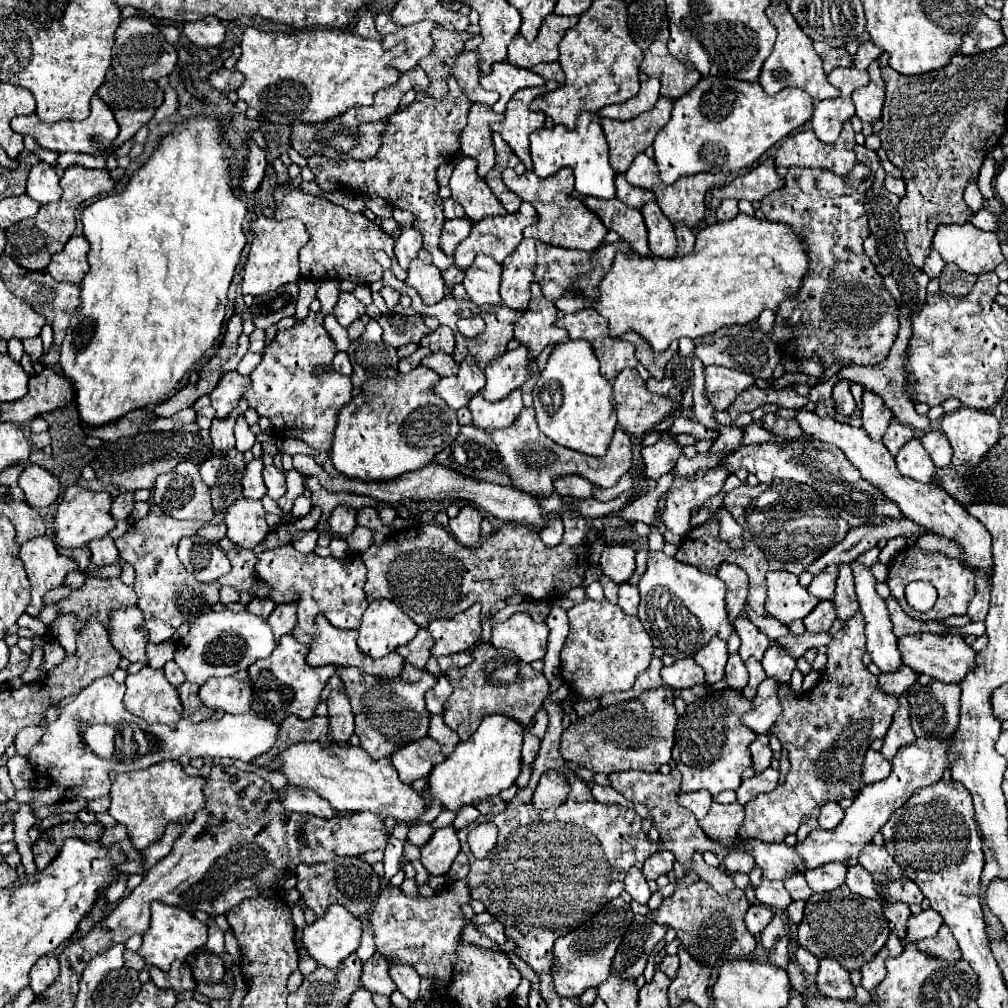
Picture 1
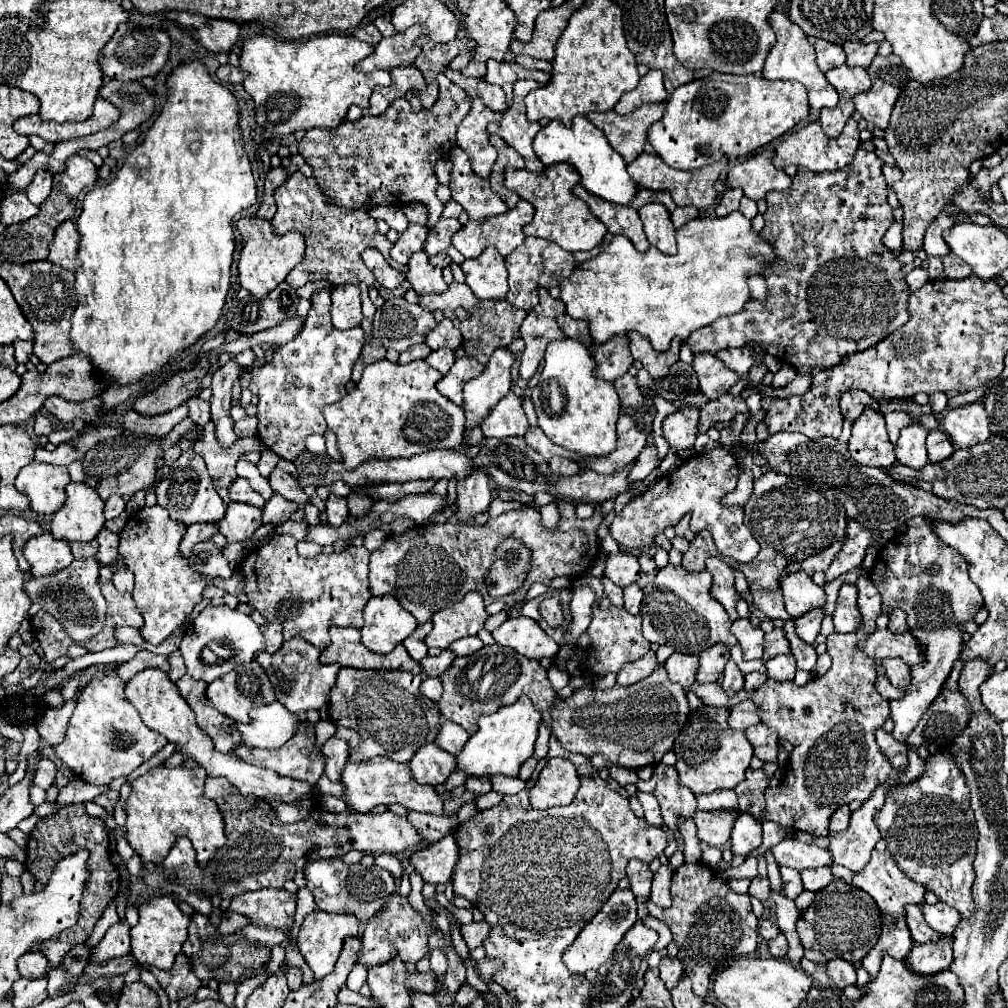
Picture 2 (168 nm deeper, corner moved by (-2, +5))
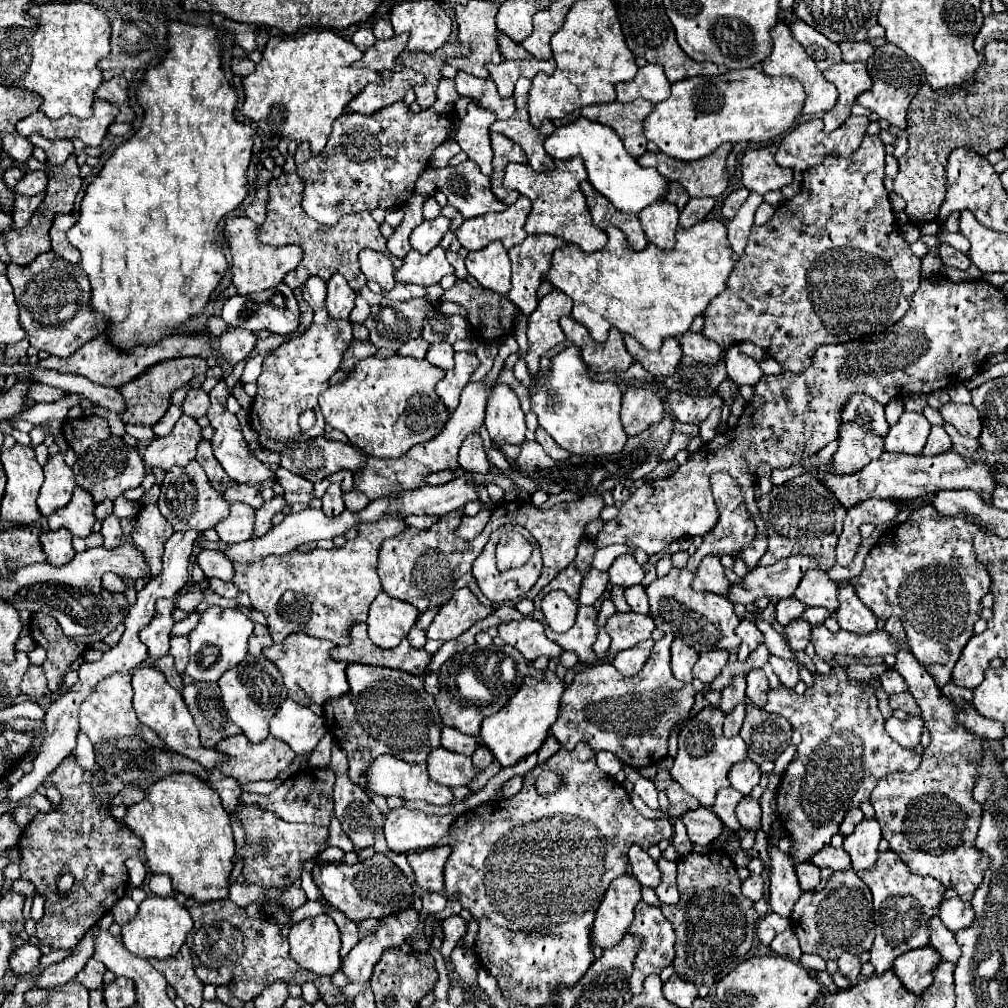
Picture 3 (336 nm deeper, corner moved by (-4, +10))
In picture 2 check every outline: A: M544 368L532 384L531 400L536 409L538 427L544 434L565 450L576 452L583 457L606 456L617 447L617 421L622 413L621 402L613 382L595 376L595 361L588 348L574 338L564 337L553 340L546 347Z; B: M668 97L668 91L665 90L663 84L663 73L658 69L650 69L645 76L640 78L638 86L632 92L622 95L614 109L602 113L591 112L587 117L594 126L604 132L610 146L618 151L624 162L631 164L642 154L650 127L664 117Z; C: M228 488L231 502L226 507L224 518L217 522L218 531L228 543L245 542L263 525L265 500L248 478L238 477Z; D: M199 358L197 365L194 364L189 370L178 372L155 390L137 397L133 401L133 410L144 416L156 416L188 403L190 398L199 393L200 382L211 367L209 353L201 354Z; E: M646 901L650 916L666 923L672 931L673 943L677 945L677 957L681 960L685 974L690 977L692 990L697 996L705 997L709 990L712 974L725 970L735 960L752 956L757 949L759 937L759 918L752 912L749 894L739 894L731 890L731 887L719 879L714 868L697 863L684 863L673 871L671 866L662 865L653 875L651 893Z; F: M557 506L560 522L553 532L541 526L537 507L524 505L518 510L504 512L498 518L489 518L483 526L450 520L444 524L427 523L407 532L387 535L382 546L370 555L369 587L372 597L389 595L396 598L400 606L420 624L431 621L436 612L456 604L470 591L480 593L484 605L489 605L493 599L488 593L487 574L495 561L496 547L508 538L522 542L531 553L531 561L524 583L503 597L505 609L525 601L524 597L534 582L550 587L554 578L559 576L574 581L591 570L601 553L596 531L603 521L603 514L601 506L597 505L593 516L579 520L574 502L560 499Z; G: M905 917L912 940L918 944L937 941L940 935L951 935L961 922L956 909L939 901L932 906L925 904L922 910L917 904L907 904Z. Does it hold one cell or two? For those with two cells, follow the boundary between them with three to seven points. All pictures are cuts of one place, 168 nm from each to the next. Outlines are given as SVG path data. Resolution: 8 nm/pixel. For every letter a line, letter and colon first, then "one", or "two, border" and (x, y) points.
A: one
B: two, border (665, 101), (643, 103), (636, 109), (623, 114), (613, 111)
C: two, border (231, 502), (243, 501), (261, 509)
D: one
E: two, border (673, 871), (668, 890), (670, 904), (668, 906), (660, 906), (649, 900)
F: one
G: two, border (922, 910), (924, 920), (941, 934)

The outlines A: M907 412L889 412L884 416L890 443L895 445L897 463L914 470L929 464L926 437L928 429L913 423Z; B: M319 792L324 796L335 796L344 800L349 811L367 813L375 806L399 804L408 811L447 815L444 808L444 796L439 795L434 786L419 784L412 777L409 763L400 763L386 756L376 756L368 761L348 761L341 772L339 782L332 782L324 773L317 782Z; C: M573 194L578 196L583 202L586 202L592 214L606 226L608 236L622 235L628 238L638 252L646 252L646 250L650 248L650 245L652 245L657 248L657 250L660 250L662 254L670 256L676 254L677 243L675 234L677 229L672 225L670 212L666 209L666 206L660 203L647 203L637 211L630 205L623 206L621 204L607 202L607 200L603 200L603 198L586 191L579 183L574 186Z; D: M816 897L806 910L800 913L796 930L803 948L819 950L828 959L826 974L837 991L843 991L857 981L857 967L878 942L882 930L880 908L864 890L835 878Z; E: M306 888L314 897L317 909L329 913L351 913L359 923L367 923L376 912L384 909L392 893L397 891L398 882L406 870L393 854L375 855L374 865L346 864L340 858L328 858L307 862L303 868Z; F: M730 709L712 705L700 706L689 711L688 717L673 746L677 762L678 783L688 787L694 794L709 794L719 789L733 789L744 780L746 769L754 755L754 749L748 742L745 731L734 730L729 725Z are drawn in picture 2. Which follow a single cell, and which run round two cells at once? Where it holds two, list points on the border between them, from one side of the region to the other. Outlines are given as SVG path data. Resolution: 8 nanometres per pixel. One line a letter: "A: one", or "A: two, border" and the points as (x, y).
A: two, border (913, 423), (906, 425), (899, 432), (895, 445)
B: one
C: two, border (638, 211), (637, 214), (642, 223), (644, 235), (651, 244)
D: two, border (828, 961), (833, 957), (841, 957), (855, 968)
E: two, border (374, 865), (384, 868), (397, 882)
F: one

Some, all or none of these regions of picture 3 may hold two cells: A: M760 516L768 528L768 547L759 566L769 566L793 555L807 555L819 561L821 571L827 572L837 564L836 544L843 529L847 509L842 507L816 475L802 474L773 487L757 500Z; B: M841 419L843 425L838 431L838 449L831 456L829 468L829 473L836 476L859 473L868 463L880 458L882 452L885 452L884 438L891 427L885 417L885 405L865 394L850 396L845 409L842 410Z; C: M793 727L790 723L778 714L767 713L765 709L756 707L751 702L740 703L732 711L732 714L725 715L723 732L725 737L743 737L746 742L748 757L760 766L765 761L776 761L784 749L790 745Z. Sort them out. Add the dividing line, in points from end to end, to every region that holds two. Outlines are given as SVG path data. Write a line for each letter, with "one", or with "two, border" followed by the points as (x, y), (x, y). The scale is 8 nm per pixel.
A: one
B: two, border (843, 423), (859, 420), (870, 431), (883, 438)
C: two, border (746, 703), (744, 705), (744, 717), (738, 732), (739, 735)

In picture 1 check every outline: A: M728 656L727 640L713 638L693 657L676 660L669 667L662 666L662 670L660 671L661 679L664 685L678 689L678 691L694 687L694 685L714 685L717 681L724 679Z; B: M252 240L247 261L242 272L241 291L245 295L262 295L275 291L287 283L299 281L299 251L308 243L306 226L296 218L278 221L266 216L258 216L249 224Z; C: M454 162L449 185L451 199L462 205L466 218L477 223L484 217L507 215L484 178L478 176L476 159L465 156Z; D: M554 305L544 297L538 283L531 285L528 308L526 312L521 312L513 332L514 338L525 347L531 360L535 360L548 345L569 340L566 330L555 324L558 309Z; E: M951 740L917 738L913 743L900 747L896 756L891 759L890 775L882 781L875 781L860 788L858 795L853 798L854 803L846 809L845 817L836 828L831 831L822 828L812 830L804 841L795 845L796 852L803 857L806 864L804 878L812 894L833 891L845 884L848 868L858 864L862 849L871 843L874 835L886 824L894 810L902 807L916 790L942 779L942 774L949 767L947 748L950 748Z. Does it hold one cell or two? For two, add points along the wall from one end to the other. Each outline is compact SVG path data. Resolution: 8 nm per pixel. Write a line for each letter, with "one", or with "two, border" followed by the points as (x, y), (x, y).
A: two, border (693, 657), (703, 671), (705, 683)
B: one
C: one
D: one
E: two, border (847, 868), (840, 862), (833, 861), (806, 870)

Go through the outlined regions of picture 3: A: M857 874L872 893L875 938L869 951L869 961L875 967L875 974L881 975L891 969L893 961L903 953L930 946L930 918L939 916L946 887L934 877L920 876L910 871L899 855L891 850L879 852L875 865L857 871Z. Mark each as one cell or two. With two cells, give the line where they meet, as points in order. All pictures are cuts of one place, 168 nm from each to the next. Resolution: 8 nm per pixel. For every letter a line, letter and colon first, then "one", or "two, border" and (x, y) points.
A: one

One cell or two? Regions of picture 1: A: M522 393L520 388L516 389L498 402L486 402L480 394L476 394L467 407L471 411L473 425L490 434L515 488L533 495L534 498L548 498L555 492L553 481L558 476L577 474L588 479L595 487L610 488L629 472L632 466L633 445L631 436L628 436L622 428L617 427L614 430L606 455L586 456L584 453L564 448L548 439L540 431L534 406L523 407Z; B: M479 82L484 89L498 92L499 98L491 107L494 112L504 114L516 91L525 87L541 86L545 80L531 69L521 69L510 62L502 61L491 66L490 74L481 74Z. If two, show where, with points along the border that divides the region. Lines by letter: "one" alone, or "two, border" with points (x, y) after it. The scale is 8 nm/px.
A: two, border (524, 408), (509, 426), (491, 430), (488, 433)
B: one

